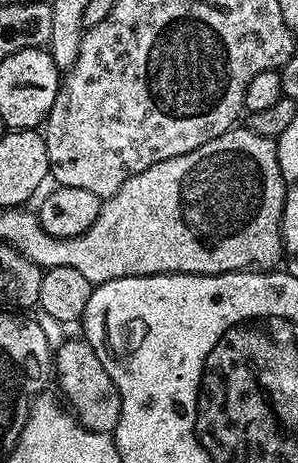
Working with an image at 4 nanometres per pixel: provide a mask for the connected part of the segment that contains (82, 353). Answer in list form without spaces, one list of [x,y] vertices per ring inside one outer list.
[[[65,339],[55,347],[53,353],[54,378],[58,380],[61,392],[66,396],[67,405],[77,422],[96,434],[110,434],[116,429],[118,416],[121,415],[121,397],[117,386],[103,368],[102,362],[95,355],[85,339]]]

